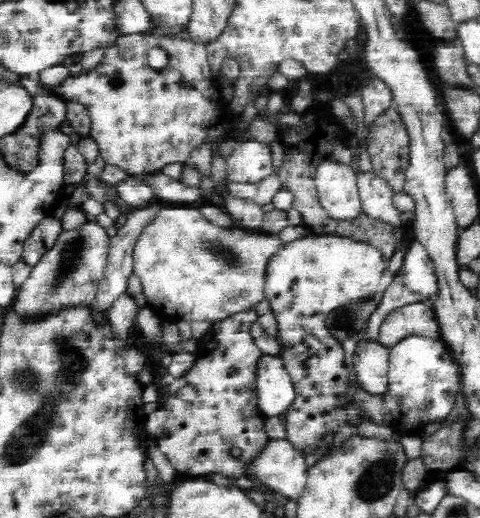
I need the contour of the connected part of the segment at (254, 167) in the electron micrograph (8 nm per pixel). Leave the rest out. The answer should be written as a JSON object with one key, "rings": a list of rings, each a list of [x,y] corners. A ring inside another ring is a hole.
{"rings":[[[255,138],[237,143],[225,159],[229,182],[255,184],[265,180],[275,172],[272,155],[270,145]]]}

